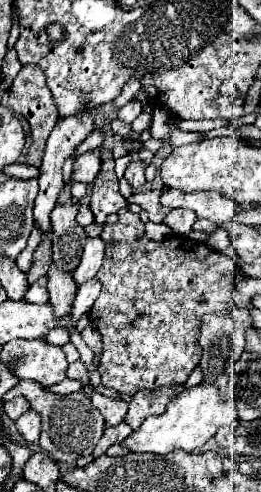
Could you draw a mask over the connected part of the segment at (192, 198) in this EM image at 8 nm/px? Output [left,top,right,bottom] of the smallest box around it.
[162,187,244,227]

